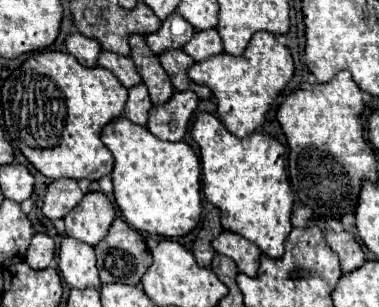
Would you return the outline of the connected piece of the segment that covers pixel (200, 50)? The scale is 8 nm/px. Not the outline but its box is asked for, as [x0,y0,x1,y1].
[184,28,224,62]

